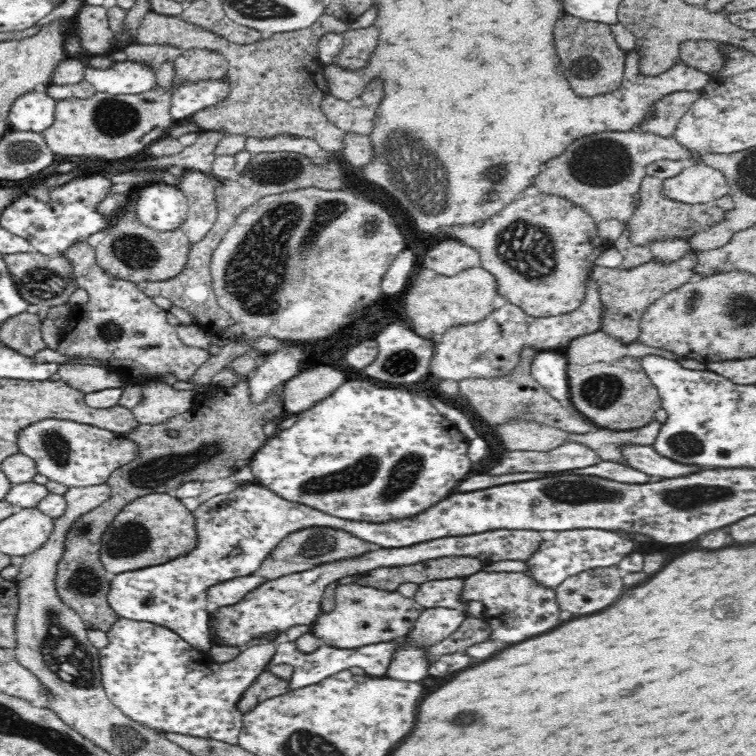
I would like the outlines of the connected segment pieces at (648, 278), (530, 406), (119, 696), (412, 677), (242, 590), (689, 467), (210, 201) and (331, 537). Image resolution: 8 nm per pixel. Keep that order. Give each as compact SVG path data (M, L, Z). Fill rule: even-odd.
M690 248L684 256L680 256L674 262L661 262L661 260L653 259L628 270L594 265L589 276L599 284L600 299L603 305L601 330L620 339L626 345L638 341L641 331L640 323L646 309L664 294L696 279L695 266L698 253L698 250Z
M524 346L520 350L518 366L508 376L464 379L459 381L459 391L469 400L470 408L492 427L511 420L536 422L551 426L567 433L586 434L597 427L571 406L566 406L544 388L533 376L530 362L538 350Z
M119 617L107 632L108 646L99 649L102 686L112 704L132 720L157 732L179 732L200 738L214 738L238 745L243 714L237 702L244 691L262 674L276 654L275 642L264 641L243 648L232 661L216 663L207 652L196 650L176 632L153 622Z
M404 645L393 656L386 676L406 682L420 682L429 676L427 670L430 662L424 659L424 654L426 648Z
M256 574L222 581L210 586L206 600L216 602L219 607L230 606L240 602L247 592L254 590L264 581L266 581L264 577L258 577Z
M626 445L622 452L632 468L662 479L685 477L708 469L705 466L676 462L656 452L653 446Z
M185 170L179 187L188 199L189 209L180 228L192 244L200 242L211 231L217 219L218 201L212 176L196 170Z
M306 528L306 530L298 530L294 534L290 534L284 541L277 544L274 550L271 550L268 557L296 564L304 564L306 567L316 567L326 565L332 561L340 559L350 559L352 557L363 555L380 549L379 546L372 546L368 542L363 542L345 532L344 530L333 530L332 528Z

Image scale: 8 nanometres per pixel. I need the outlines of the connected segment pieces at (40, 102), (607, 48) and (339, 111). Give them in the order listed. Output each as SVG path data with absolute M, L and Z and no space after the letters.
M34 90L20 96L8 114L11 129L41 133L53 123L56 104L48 92Z
M562 13L562 20L558 20L554 28L554 42L556 54L560 54L560 66L568 70L568 83L576 95L585 98L609 94L624 82L629 52L620 49L611 26Z
M327 95L321 102L320 110L332 124L345 133L368 135L374 130L376 110L380 102L363 106L359 103L346 102Z

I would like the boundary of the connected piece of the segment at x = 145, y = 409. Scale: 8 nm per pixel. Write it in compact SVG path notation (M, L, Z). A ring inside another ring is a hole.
M161 380L150 381L142 385L142 400L130 411L140 425L156 425L188 412L195 400L190 390L174 389Z

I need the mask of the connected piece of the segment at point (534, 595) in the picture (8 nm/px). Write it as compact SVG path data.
M485 572L464 578L462 598L472 602L482 602L484 612L480 618L490 627L489 640L514 644L528 640L536 634L556 628L562 620L570 620L559 607L555 588L540 584L532 575L524 572Z

